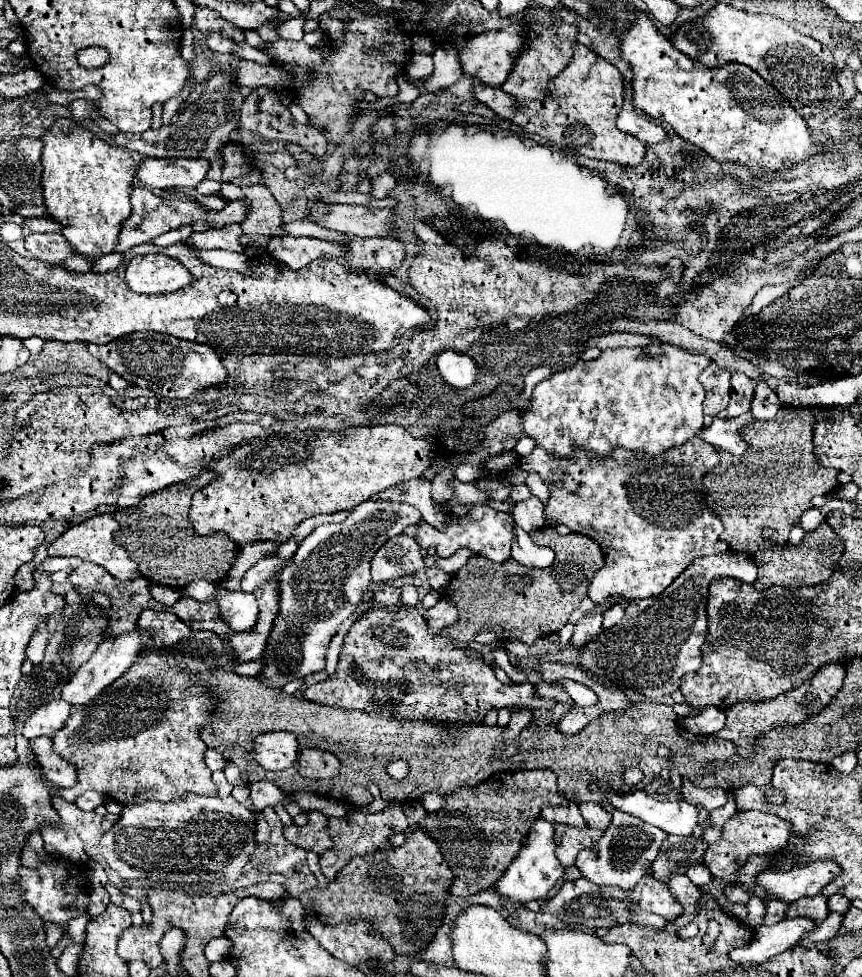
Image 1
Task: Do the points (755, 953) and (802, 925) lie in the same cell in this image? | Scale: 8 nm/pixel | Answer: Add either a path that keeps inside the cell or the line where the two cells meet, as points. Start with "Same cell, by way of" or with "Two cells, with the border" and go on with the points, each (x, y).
Same cell, by way of (782, 936)

